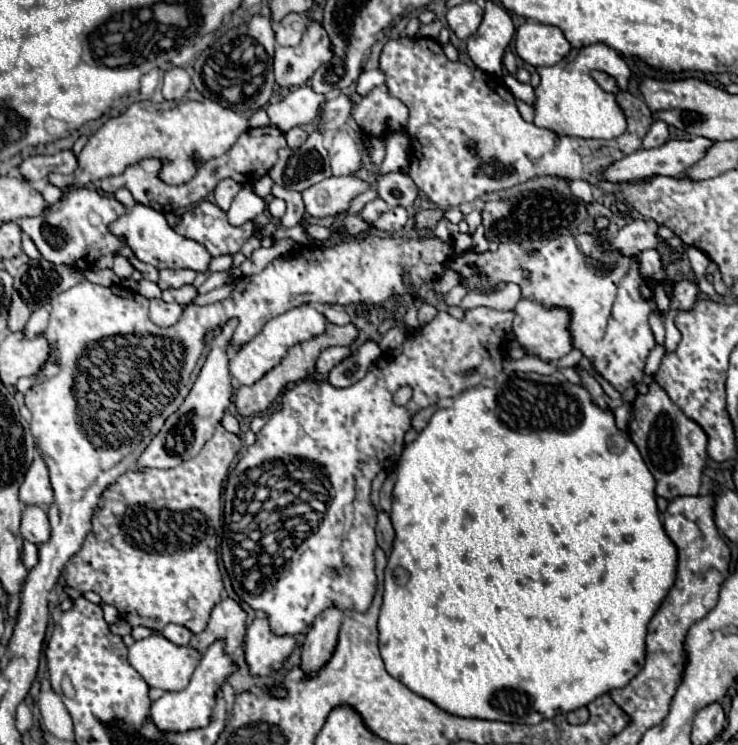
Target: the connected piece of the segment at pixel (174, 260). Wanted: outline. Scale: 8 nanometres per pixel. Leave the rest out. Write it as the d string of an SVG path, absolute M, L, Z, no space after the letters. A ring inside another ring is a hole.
M134 205L132 211L126 211L122 217L118 217L110 225L110 233L120 237L132 249L136 259L140 259L142 263L154 265L156 269L188 267L188 269L194 269L194 271L206 271L206 267L210 263L210 253L202 245L178 235L166 223L166 217L162 213L158 213L158 211L154 211L152 207L146 207L146 205Z

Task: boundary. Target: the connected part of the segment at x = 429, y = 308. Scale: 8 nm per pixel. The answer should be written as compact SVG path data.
M422 300L421 302L422 303L418 310L417 316L420 322L420 326L424 326L433 320L433 318L437 315L438 310L424 300Z

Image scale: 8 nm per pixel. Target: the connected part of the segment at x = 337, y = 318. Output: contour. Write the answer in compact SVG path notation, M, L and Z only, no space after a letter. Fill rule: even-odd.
M326 307L326 309L324 309L324 315L326 315L326 319L328 319L330 323L334 323L334 325L346 325L346 323L350 323L350 315L348 315L348 311L342 309L342 307Z

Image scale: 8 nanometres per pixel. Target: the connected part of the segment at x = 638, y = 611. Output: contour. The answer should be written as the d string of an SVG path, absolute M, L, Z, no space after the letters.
M514 373L514 375L512 375L512 377L508 377L508 383L506 383L506 385L494 385L494 387L472 387L472 389L468 389L468 391L464 391L464 393L462 393L462 395L460 395L460 397L456 397L456 399L454 399L454 405L452 405L452 407L448 407L448 409L438 409L438 411L436 411L436 413L434 413L434 415L432 415L432 419L430 419L430 423L428 423L428 425L426 425L426 429L424 429L424 431L422 431L422 433L420 433L420 435L418 435L418 439L416 439L416 441L414 441L414 443L408 443L408 445L406 445L406 447L404 447L404 453L402 453L402 457L400 457L400 461L398 461L398 467L396 467L396 485L394 485L394 497L392 497L392 511L390 511L390 519L392 519L392 527L394 527L394 533L396 533L396 537L394 537L394 543L392 543L392 553L390 553L390 557L388 557L388 565L386 565L386 569L384 569L384 593L382 593L382 607L380 607L380 619L378 619L378 633L380 633L380 637L378 637L378 647L380 647L380 655L382 655L382 659L384 659L384 663L386 663L386 669L388 669L388 673L390 673L390 675L392 675L392 677L396 677L396 679L400 679L400 681L402 681L402 683L404 683L404 685L406 685L406 687L408 687L408 689L412 689L412 691L414 691L414 693L418 693L418 695L422 695L422 697L426 697L426 699L430 699L430 701L434 701L434 703L436 703L436 705L438 705L438 707L440 707L440 709L444 709L444 711L448 711L448 713L452 713L452 715L458 715L458 717L470 717L470 719L490 719L490 721L504 721L504 723L528 723L528 725L534 725L534 723L540 723L540 721L544 721L544 719L552 719L552 717L554 717L554 715L558 715L558 713L568 713L568 711L576 711L576 709L580 709L580 707L584 707L584 705L588 705L588 703L590 703L590 701L594 701L594 699L596 699L596 697L600 697L600 695L604 695L604 693L610 693L610 691L612 691L612 689L620 689L620 687L624 687L624 685L628 685L628 681L632 681L632 677L636 677L636 673L638 673L638 671L640 671L640 669L642 669L642 665L644 665L644 637L646 637L646 627L648 627L648 621L650 621L650 619L652 619L652 615L654 615L654 613L656 613L656 609L658 609L658 607L660 607L660 603L662 603L662 601L664 601L664 597L666 597L666 595L668 595L668 589L672 589L672 581L674 581L674 575L676 575L676 547L674 547L674 545L672 545L672 541L670 541L670 539L668 539L668 535L666 535L666 533L664 533L664 527L662 527L662 523L660 523L660 517L658 517L658 509L656 509L656 495L654 495L654 485L656 485L656 483L654 483L654 477L652 477L652 473L650 473L650 471L648 471L648 467L646 467L646 463L644 463L644 459L642 459L642 457L640 457L640 453L638 453L638 449L636 449L636 445L634 445L634 443L632 443L632 441L630 441L630 439L628 439L628 437L626 437L626 435L622 435L622 437L624 437L624 439L626 439L626 447L624 447L624 449L622 449L622 451L620 451L620 453L612 453L612 451L610 451L610 447L608 447L608 441L610 441L610 439L612 439L612 437L614 437L614 435L620 435L620 431L618 431L618 429L616 429L616 423L614 423L614 415L612 415L612 413L608 413L608 411L602 411L602 409L600 409L600 407L596 407L596 405L594 405L594 403L592 403L592 399L590 399L590 395L588 395L588 391L586 391L586 389L584 389L584 387L578 387L578 385L570 385L570 383L568 383L568 381L566 381L566 379L564 379L564 377L562 377L562 375L538 375L538 373Z

